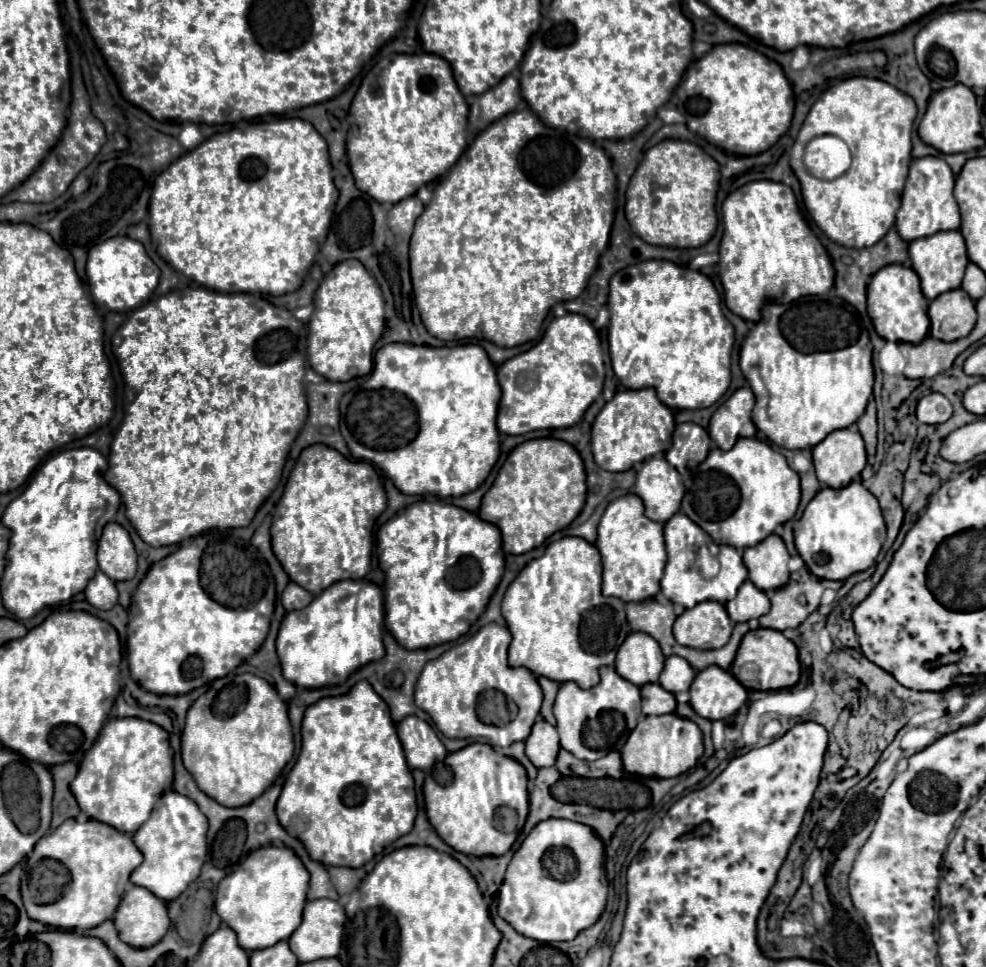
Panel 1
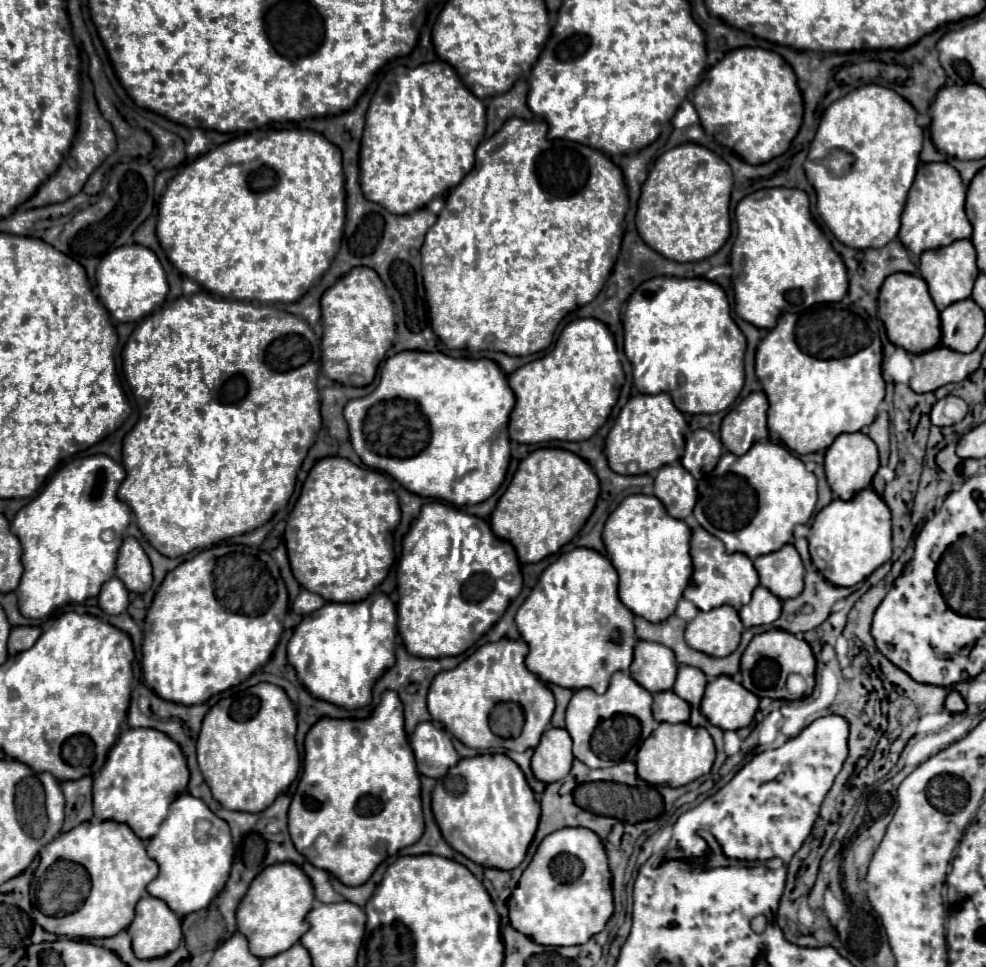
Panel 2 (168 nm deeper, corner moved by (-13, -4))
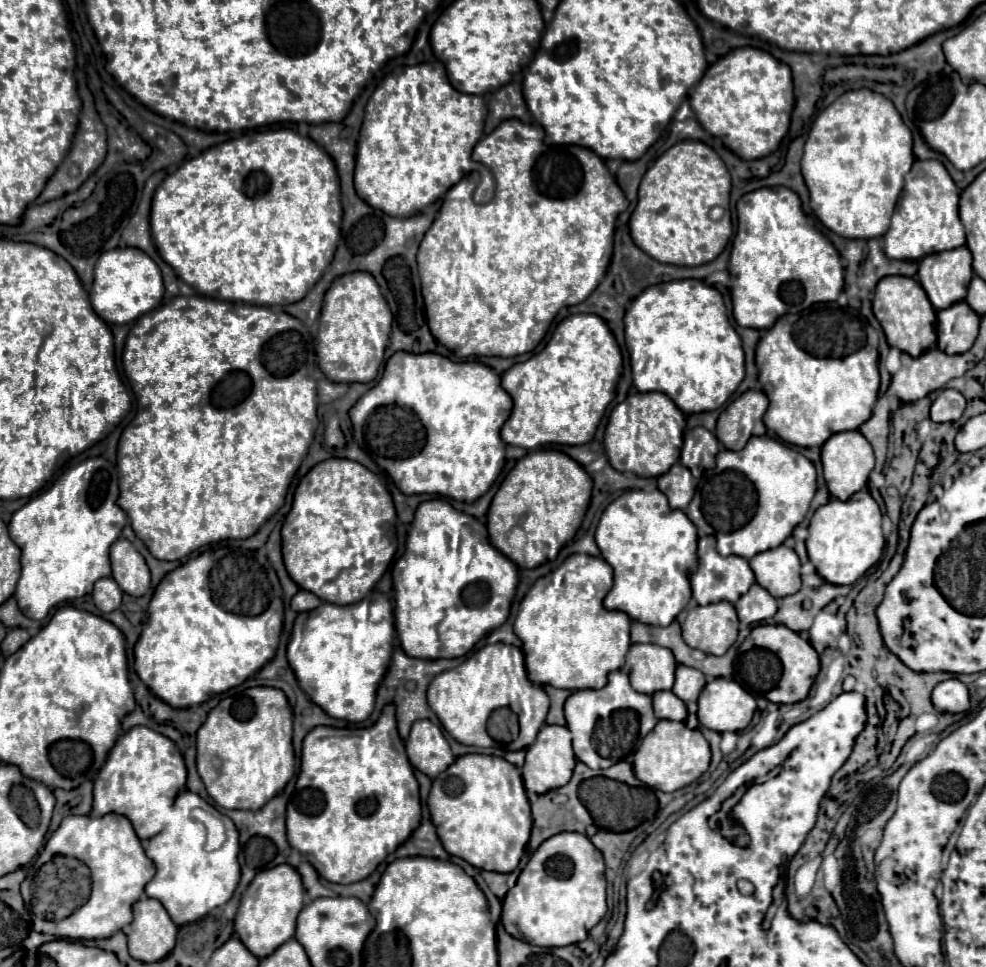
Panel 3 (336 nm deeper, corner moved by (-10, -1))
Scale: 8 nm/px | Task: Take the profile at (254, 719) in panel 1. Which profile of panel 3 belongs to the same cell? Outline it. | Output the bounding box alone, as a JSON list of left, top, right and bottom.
[197,687,295,809]

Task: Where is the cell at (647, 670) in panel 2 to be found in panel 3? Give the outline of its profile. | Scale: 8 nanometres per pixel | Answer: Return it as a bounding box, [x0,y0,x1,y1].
[627,643,677,695]

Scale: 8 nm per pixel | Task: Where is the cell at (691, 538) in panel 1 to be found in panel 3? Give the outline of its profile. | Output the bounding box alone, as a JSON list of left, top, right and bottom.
[691,535,755,605]

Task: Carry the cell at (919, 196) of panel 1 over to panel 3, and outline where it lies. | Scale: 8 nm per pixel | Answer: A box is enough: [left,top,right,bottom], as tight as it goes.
[883,159,965,261]

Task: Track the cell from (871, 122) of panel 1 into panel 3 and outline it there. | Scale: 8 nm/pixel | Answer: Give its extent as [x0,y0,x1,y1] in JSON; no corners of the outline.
[801,89,913,237]

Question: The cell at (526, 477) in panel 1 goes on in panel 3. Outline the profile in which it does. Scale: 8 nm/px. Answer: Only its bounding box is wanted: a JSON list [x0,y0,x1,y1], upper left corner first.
[489,449,593,569]

